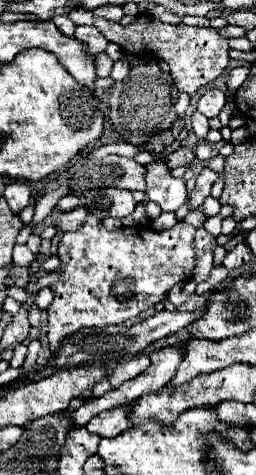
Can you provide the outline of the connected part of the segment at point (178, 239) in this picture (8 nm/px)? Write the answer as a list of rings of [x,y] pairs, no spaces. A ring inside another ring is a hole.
[[[89,215],[81,229],[63,233],[57,247],[63,275],[51,285],[55,299],[47,309],[51,355],[57,355],[63,341],[79,329],[119,325],[127,319],[135,319],[157,303],[167,301],[173,285],[193,277],[193,239],[195,227],[183,221],[163,231],[141,225],[107,231],[95,215]]]

